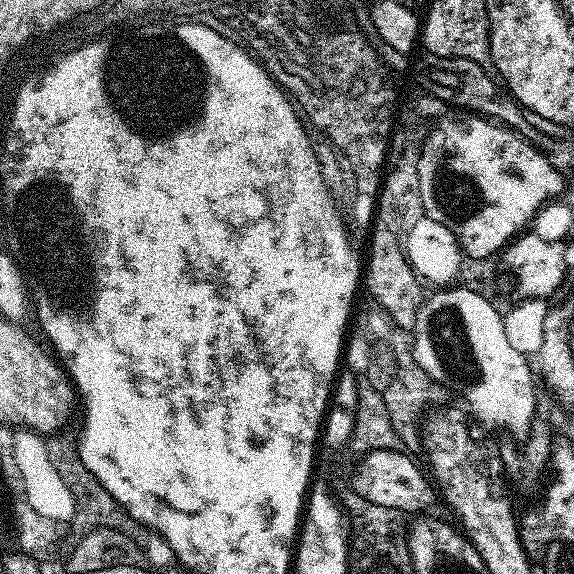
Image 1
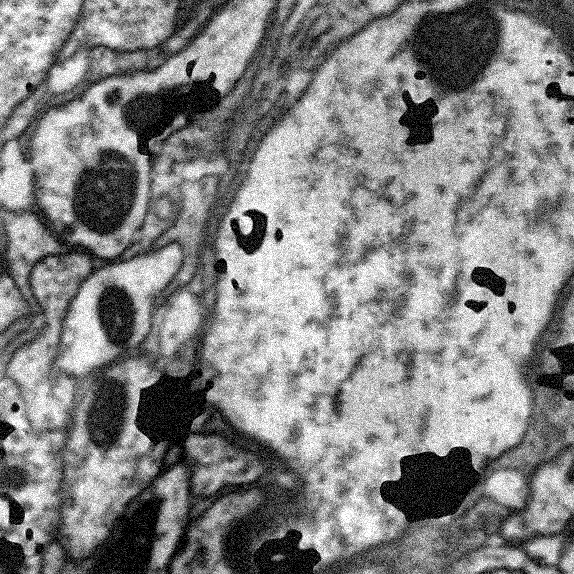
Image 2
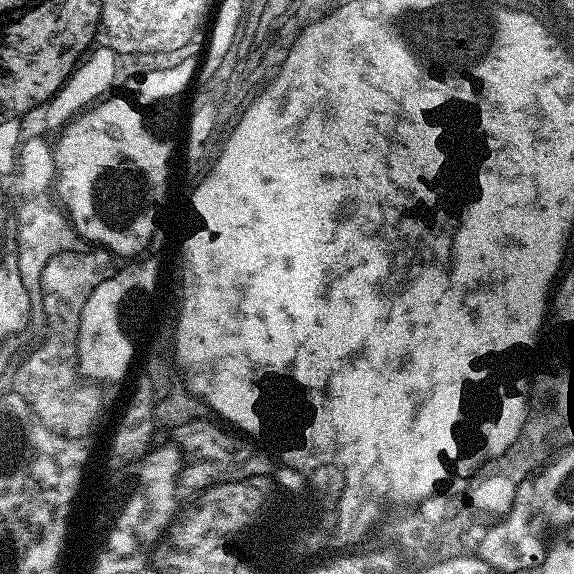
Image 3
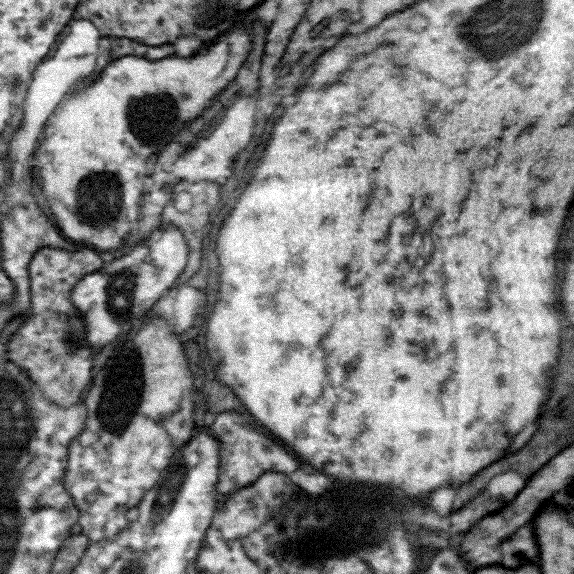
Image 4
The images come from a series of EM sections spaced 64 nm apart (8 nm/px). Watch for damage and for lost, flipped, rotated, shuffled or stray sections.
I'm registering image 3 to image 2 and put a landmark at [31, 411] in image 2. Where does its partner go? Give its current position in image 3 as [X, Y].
[44, 429]

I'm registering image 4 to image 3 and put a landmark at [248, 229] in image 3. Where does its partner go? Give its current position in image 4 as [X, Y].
[283, 243]

